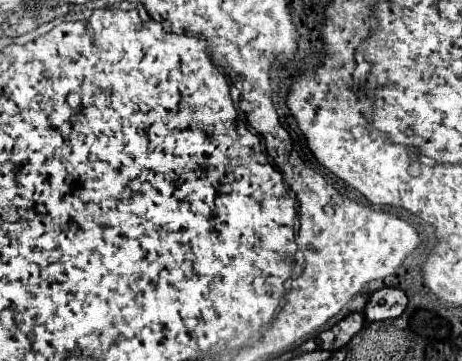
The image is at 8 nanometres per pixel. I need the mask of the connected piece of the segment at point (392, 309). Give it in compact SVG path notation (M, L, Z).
M382 288L370 296L370 302L364 308L368 322L392 320L402 316L408 306L408 296L400 288Z

